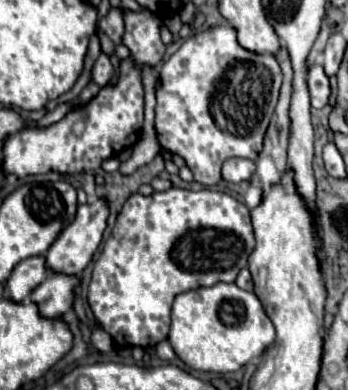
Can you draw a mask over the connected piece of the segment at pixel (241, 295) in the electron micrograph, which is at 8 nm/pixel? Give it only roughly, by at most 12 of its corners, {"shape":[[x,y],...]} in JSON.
{"shape":[[254,292],[176,296],[168,340],[190,368],[260,358],[274,326]]}

